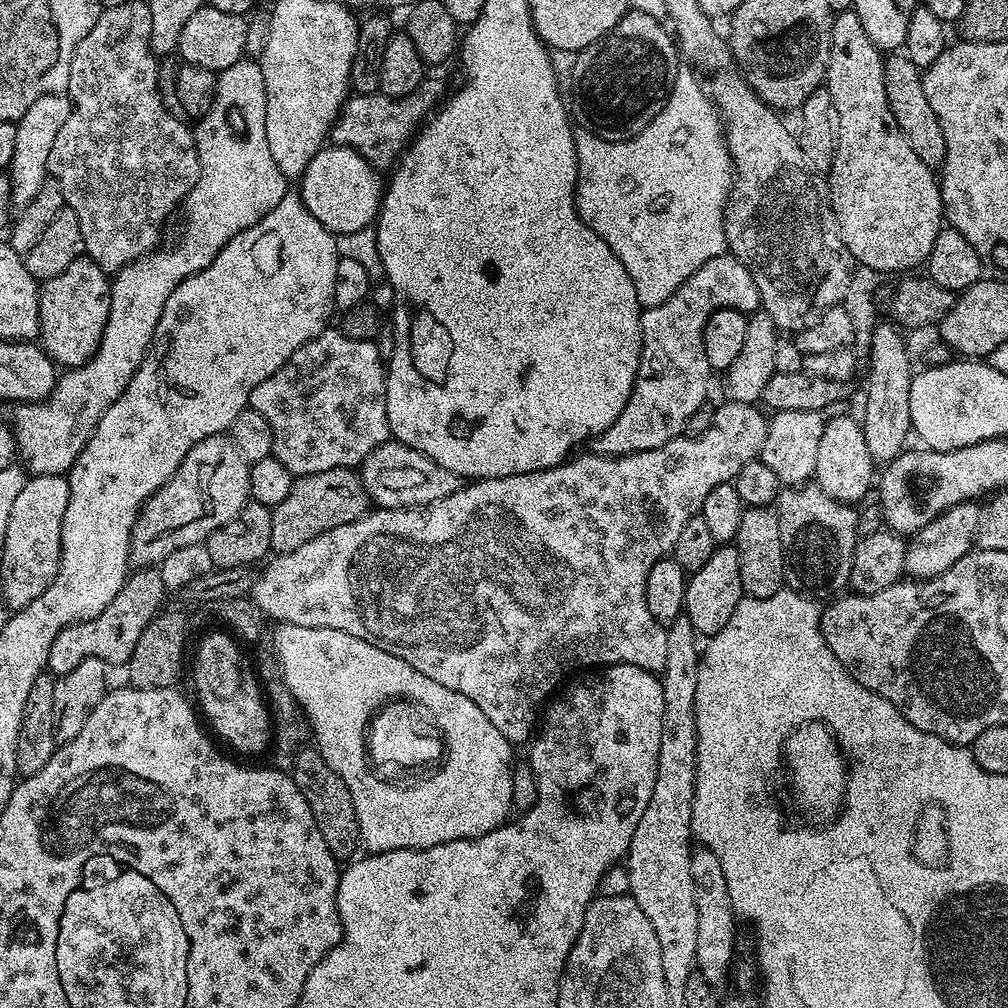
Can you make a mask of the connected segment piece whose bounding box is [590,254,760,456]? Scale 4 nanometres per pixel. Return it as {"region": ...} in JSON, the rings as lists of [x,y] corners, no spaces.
{"region":[[[731,254],[710,258],[710,262],[690,274],[690,278],[686,278],[686,282],[682,282],[682,286],[678,286],[678,290],[674,290],[674,294],[670,294],[666,302],[643,309],[640,318],[640,361],[632,393],[622,414],[618,414],[616,421],[601,436],[591,441],[593,453],[601,456],[629,456],[642,450],[661,448],[683,433],[690,414],[694,414],[694,410],[701,408],[709,399],[710,369],[702,346],[702,334],[706,318],[710,318],[710,314],[714,314],[714,310],[719,308],[733,308],[745,314],[751,314],[760,308],[760,291],[750,270]]]}

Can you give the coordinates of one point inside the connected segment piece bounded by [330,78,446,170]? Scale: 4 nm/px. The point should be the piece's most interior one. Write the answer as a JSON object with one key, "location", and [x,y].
{"location":[379,127]}

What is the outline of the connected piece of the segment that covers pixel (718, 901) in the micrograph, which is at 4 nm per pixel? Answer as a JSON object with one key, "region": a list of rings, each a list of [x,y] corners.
{"region":[[[703,846],[697,847],[690,858],[690,878],[694,878],[694,902],[698,906],[698,950],[696,951],[695,967],[714,986],[721,986],[730,980],[730,973],[734,968],[732,955],[736,952],[736,924],[738,917],[730,902],[730,890],[726,882],[726,874],[722,874],[722,865],[718,858]]]}

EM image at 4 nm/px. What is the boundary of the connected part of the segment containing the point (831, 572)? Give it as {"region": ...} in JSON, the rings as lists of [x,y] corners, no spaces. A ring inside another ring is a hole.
{"region":[[[815,482],[785,487],[776,497],[774,507],[780,515],[782,546],[790,569],[784,574],[785,585],[813,598],[843,593],[849,587],[852,555],[858,539],[857,509],[830,498]]]}

